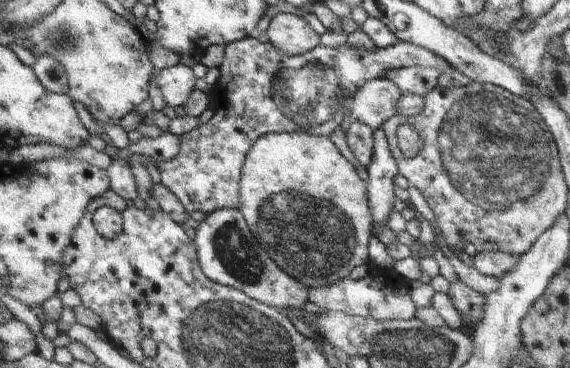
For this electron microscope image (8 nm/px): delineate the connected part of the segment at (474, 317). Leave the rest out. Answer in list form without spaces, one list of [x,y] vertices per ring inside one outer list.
[[[454,279],[454,283],[449,283],[446,295],[452,307],[460,315],[460,321],[467,326],[466,332],[469,333],[476,323],[480,323],[480,317],[484,311],[483,295],[472,290],[459,279]]]

